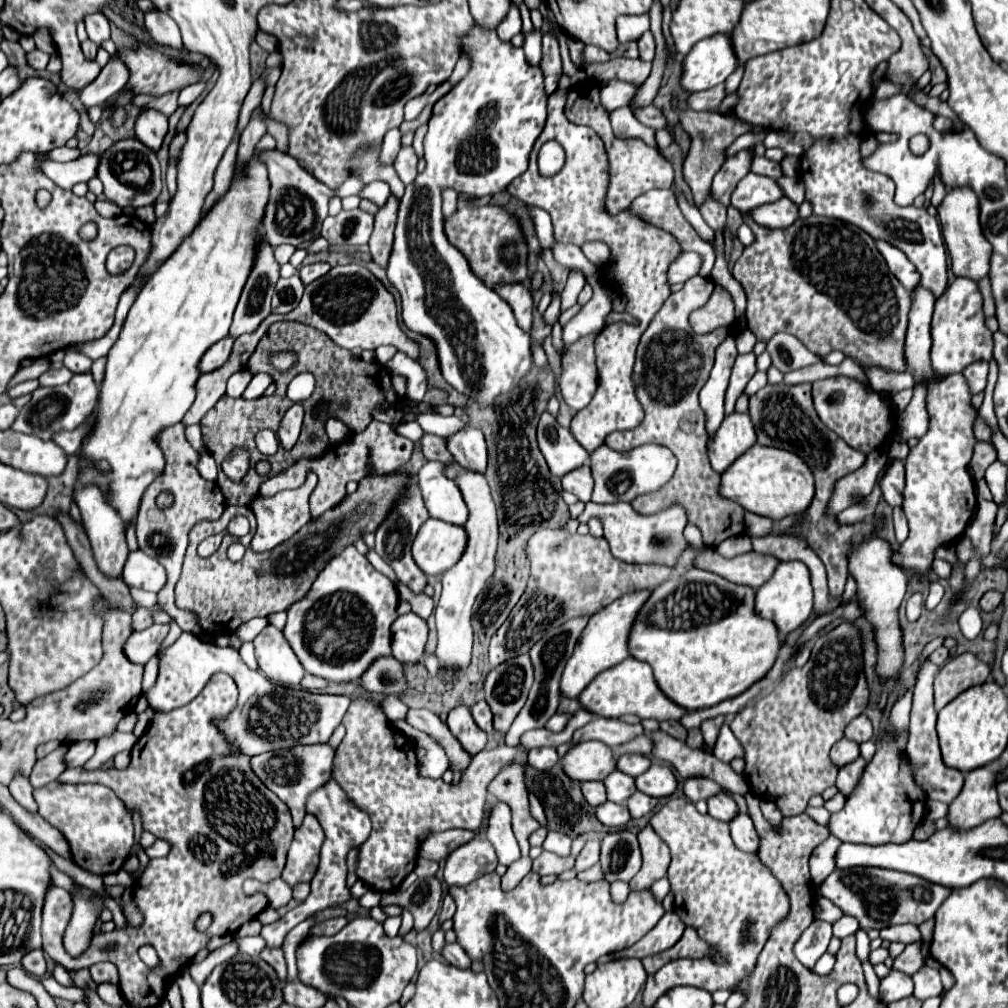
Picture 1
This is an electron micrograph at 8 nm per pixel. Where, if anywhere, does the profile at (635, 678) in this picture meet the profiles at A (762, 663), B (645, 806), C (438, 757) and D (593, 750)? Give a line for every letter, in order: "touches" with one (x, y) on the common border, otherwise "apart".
A: touches (657, 683)
B: apart
C: apart
D: apart

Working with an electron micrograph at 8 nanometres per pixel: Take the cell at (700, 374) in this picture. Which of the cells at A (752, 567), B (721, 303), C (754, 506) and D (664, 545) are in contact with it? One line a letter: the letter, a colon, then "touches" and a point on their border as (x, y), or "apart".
A: touches (700, 536)
B: touches (700, 308)
C: touches (728, 498)
D: touches (662, 510)

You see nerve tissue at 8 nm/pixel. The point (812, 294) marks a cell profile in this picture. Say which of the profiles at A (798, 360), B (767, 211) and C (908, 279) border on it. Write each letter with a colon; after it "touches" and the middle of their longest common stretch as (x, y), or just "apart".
A: touches (799, 340)
B: touches (769, 228)
C: touches (889, 267)

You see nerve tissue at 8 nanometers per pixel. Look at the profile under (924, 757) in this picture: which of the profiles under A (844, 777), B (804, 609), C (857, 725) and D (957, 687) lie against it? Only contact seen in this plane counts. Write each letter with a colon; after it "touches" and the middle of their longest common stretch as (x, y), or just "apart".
A: apart
B: apart
C: apart
D: touches (932, 690)

